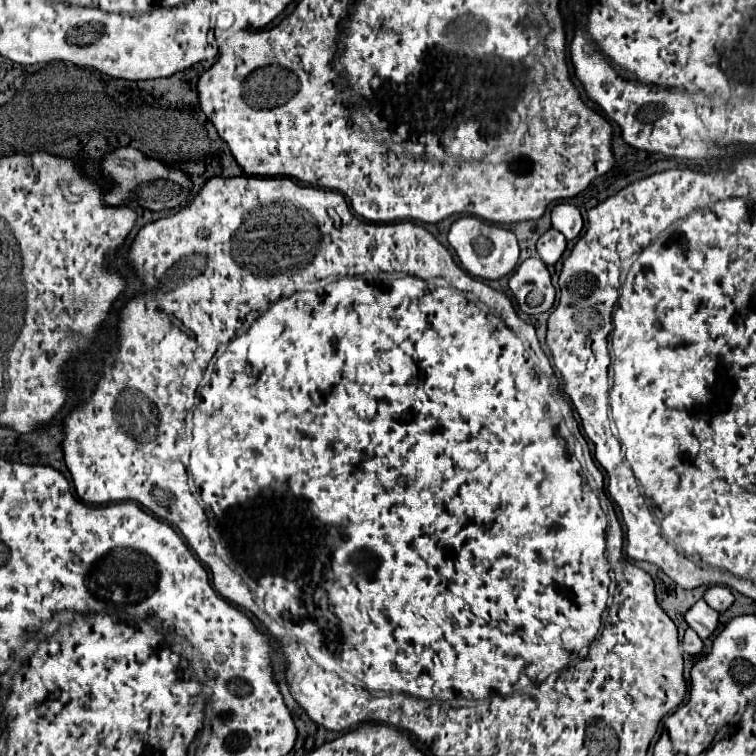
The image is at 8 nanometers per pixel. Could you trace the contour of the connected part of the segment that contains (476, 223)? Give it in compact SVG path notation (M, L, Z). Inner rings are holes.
M461 216L453 222L449 230L449 244L455 250L461 266L475 278L481 280L499 280L505 274L513 272L519 262L519 244L511 230L505 230L497 224L483 222L475 216Z

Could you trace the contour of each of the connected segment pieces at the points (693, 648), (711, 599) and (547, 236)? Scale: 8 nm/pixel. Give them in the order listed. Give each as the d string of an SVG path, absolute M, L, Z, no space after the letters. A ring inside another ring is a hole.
M687 628L685 630L685 638L683 638L683 650L687 654L697 654L697 652L701 652L701 648L703 648L703 642L697 636L697 632L693 628Z
M711 586L705 592L705 602L711 608L715 608L717 612L725 612L733 604L733 600L735 600L735 596L727 586Z
M551 228L551 230L547 230L547 232L537 240L537 256L539 256L547 266L549 266L549 264L555 264L555 262L561 258L565 246L567 246L567 242L565 242L563 234L557 232L555 228Z

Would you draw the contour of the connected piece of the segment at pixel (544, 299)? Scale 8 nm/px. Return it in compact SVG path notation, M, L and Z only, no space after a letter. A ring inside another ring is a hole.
M527 258L509 278L509 288L517 298L519 310L535 316L553 308L555 288L547 266L539 258Z

